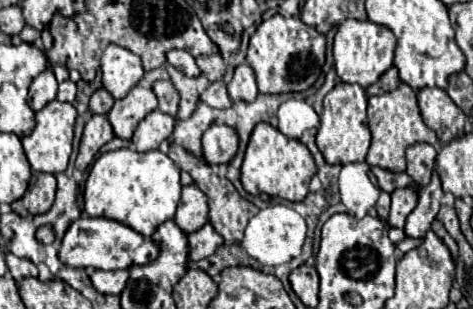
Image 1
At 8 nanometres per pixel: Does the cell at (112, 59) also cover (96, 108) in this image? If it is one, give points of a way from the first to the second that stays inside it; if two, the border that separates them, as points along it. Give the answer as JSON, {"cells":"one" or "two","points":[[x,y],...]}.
{"cells":"two","points":[[100,85],[102,85],[116,100]]}

